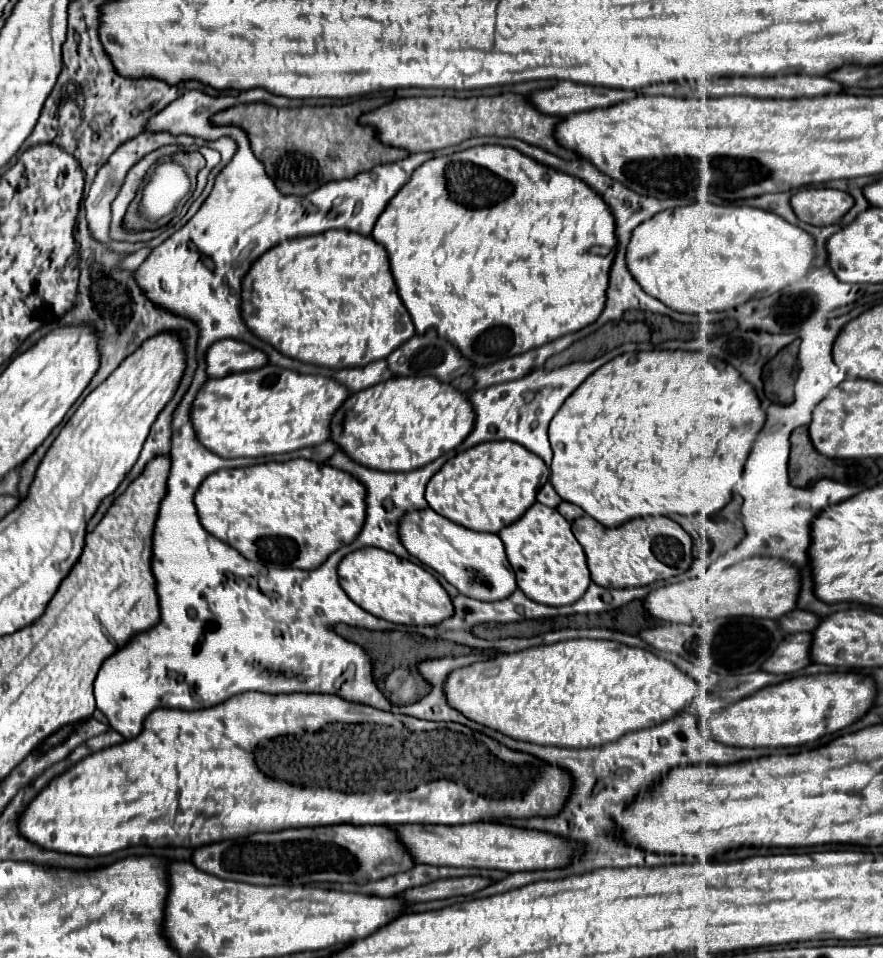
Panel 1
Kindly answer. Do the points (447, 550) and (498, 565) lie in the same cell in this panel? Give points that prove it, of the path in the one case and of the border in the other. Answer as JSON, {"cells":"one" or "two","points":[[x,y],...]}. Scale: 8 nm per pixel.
{"cells":"one","points":[[458,558]]}

